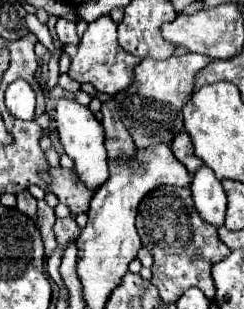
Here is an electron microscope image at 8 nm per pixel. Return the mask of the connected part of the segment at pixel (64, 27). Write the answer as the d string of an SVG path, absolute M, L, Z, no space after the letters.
M59 18L55 30L57 30L57 36L63 44L77 44L79 42L79 38L75 34L75 22L71 22L67 18Z

